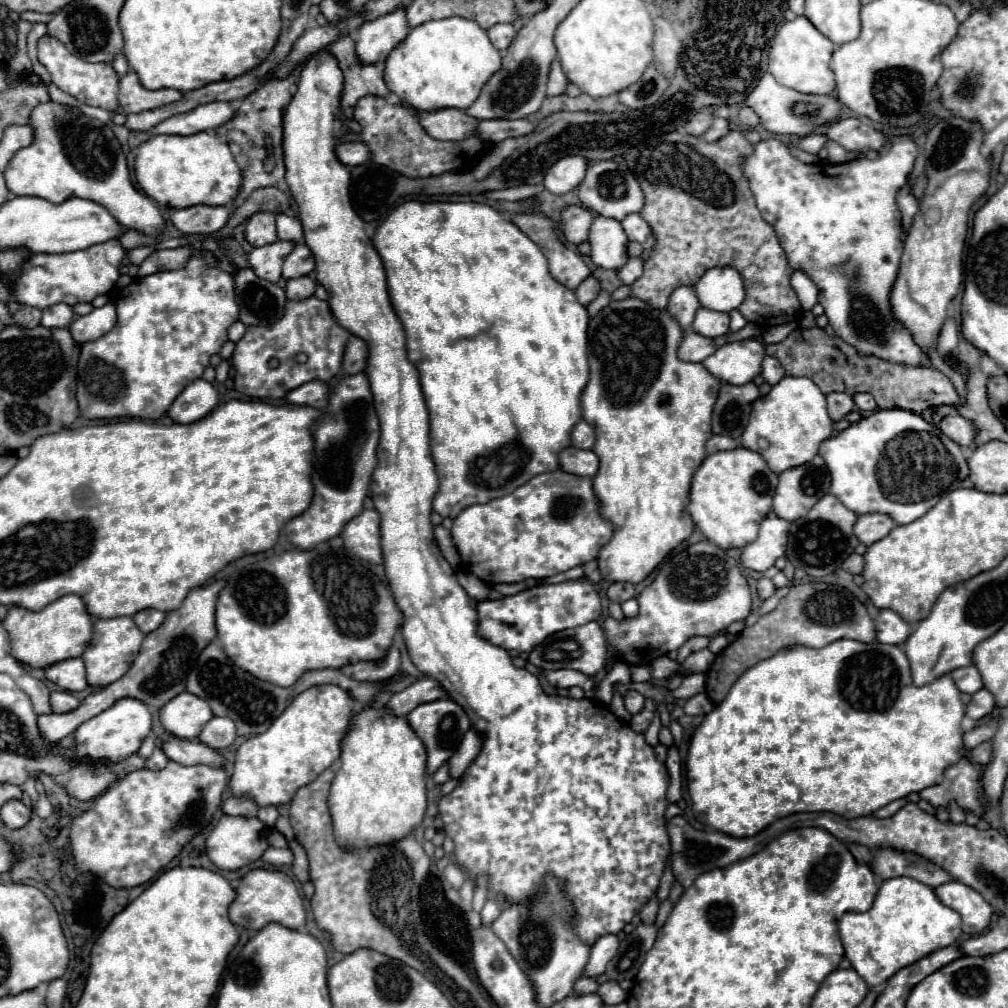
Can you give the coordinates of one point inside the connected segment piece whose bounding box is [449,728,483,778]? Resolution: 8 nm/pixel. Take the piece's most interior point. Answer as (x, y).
(472, 743)

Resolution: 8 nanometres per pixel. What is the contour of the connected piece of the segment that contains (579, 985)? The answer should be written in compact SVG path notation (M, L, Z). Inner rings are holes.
M581 976L581 978L575 982L573 992L575 992L575 994L589 994L589 992L597 992L597 988L599 988L599 984L597 984L595 978L591 978L591 976Z

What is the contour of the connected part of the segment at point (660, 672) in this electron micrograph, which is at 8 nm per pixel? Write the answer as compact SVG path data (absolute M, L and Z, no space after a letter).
M661 656L649 664L649 670L653 678L667 678L671 672L679 672L681 664L677 664L675 660L669 660L667 656Z

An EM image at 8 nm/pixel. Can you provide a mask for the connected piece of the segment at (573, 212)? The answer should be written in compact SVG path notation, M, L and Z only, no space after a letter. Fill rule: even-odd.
M567 206L563 210L563 234L569 242L581 244L589 236L589 228L593 222L593 212L583 206Z

